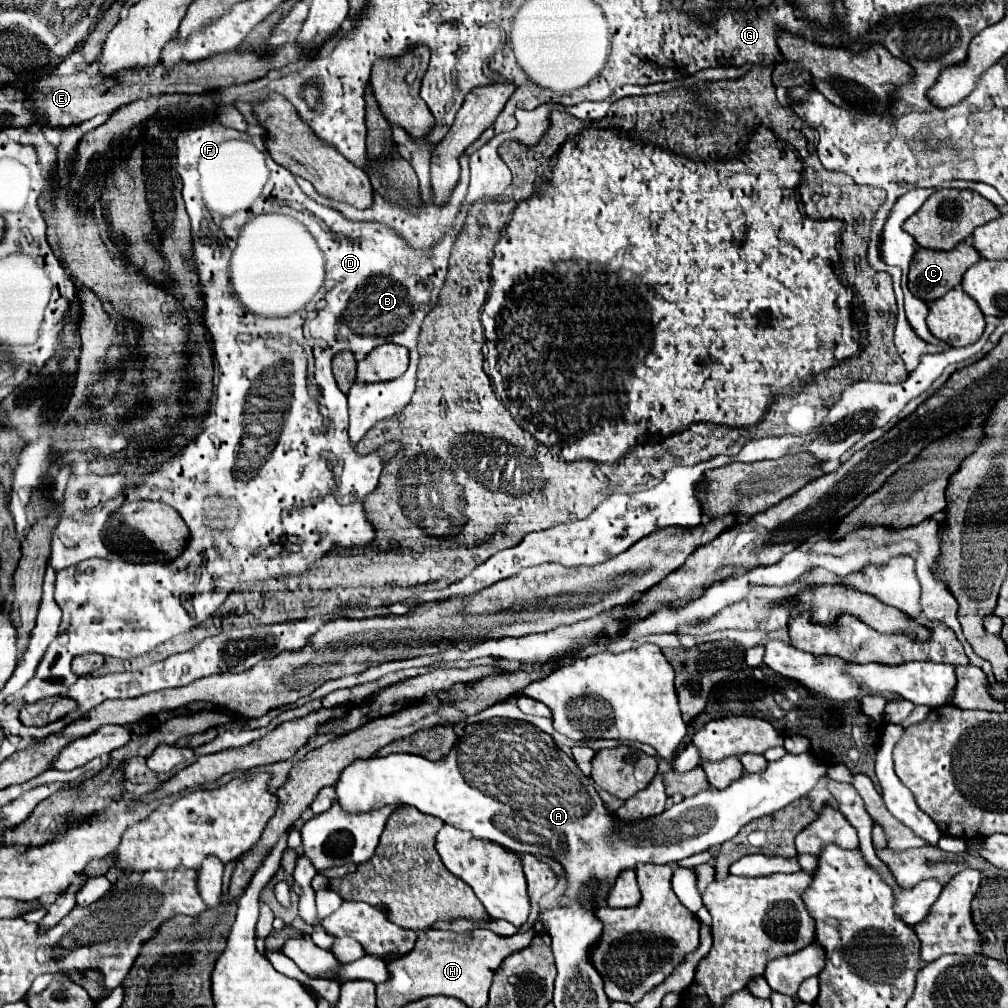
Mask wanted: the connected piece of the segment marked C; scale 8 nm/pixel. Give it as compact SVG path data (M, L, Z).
M961 242L959 246L955 246L953 250L947 250L947 252L917 248L917 254L915 254L915 258L911 262L911 270L909 270L909 290L919 300L931 304L933 300L947 294L951 288L957 288L961 284L965 270L971 268L973 264L977 264L979 260L981 260L979 252L969 242Z

